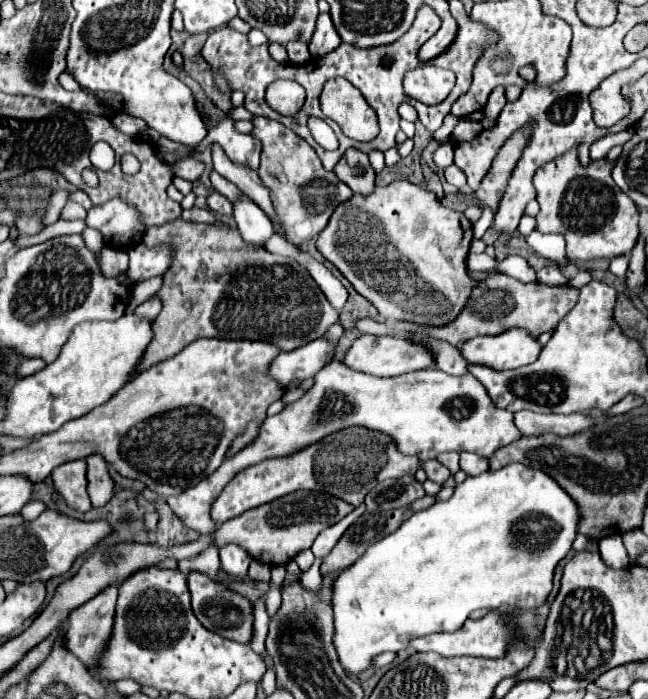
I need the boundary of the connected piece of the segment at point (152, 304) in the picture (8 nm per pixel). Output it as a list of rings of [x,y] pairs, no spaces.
[[[153,295],[153,297],[147,299],[145,303],[141,303],[133,313],[135,313],[135,317],[143,317],[143,319],[147,319],[147,321],[153,321],[153,319],[159,315],[159,311],[161,311],[161,303],[159,303],[159,299]]]

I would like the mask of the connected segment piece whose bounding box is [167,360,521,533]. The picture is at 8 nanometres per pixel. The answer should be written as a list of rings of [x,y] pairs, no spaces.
[[[333,360],[315,375],[315,385],[295,403],[261,423],[257,439],[235,455],[227,457],[221,467],[205,477],[197,487],[181,495],[171,495],[167,505],[191,529],[211,533],[215,523],[209,521],[209,505],[221,489],[239,473],[239,469],[257,465],[267,459],[289,457],[323,437],[345,427],[365,427],[393,437],[401,453],[419,457],[421,463],[435,459],[443,451],[471,451],[481,457],[491,457],[499,447],[509,445],[521,437],[513,425],[513,413],[497,409],[485,387],[473,375],[451,377],[439,369],[421,369],[399,377],[373,377],[345,367]]]

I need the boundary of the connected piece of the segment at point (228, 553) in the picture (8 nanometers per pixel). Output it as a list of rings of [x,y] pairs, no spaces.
[[[227,545],[219,551],[219,557],[221,557],[221,569],[227,573],[227,575],[233,575],[233,577],[247,577],[247,569],[249,569],[249,563],[251,563],[251,557],[237,545]]]

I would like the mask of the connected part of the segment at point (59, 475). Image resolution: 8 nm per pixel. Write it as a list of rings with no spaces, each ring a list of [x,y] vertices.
[[[69,461],[59,465],[51,473],[55,491],[65,499],[67,507],[75,511],[91,511],[91,501],[87,495],[87,479],[85,479],[85,461]]]

